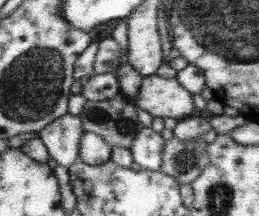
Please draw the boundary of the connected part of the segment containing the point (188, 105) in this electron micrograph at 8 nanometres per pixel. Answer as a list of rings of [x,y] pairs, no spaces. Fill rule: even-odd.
[[[158,74],[142,79],[140,91],[131,103],[153,117],[173,117],[177,120],[192,116],[192,111],[196,109],[193,93],[184,89],[176,78],[164,78]]]

